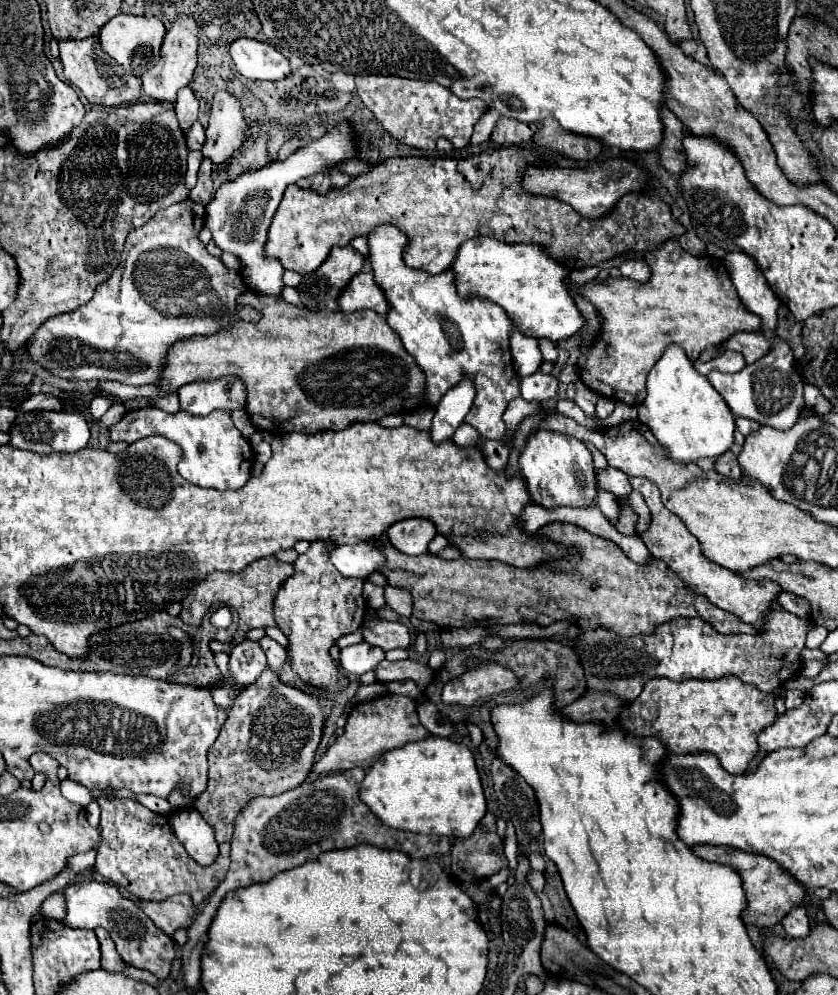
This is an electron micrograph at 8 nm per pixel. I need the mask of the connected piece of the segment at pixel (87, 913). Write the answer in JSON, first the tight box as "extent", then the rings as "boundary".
{"extent":[64,879,176,979],"boundary":[[[80,879],[70,887],[66,887],[64,893],[68,905],[68,915],[64,919],[66,925],[80,929],[104,927],[116,941],[116,949],[128,965],[134,965],[138,969],[148,969],[158,979],[168,977],[172,961],[176,957],[172,939],[162,929],[158,929],[154,921],[136,903],[126,899],[116,885],[94,879]]]}

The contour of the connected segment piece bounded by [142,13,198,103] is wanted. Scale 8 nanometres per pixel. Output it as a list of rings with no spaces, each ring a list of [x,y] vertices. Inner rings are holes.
[[[178,15],[172,27],[166,33],[164,45],[162,45],[162,59],[160,63],[150,69],[146,75],[142,75],[142,91],[152,101],[170,101],[174,103],[176,93],[186,87],[192,81],[196,61],[198,61],[198,23],[192,15]]]

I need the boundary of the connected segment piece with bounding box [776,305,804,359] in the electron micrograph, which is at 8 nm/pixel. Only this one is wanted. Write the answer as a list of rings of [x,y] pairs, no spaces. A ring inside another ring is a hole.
[[[780,305],[778,309],[778,325],[776,325],[776,333],[778,337],[782,337],[796,359],[802,359],[804,355],[804,347],[802,347],[802,341],[800,341],[800,333],[802,333],[802,323],[794,319],[794,315],[790,313],[790,309],[786,309],[784,305]]]

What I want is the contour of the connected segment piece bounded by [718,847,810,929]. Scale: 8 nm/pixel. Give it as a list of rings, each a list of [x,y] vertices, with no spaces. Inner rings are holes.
[[[722,847],[722,849],[718,849],[718,861],[740,871],[740,877],[744,879],[744,893],[748,899],[748,909],[744,911],[746,923],[752,923],[760,929],[772,927],[778,921],[782,921],[786,917],[786,913],[790,913],[794,907],[810,905],[808,889],[798,879],[788,875],[788,871],[784,871],[778,861],[774,861],[766,855],[746,853],[746,851],[738,851],[732,847]]]

